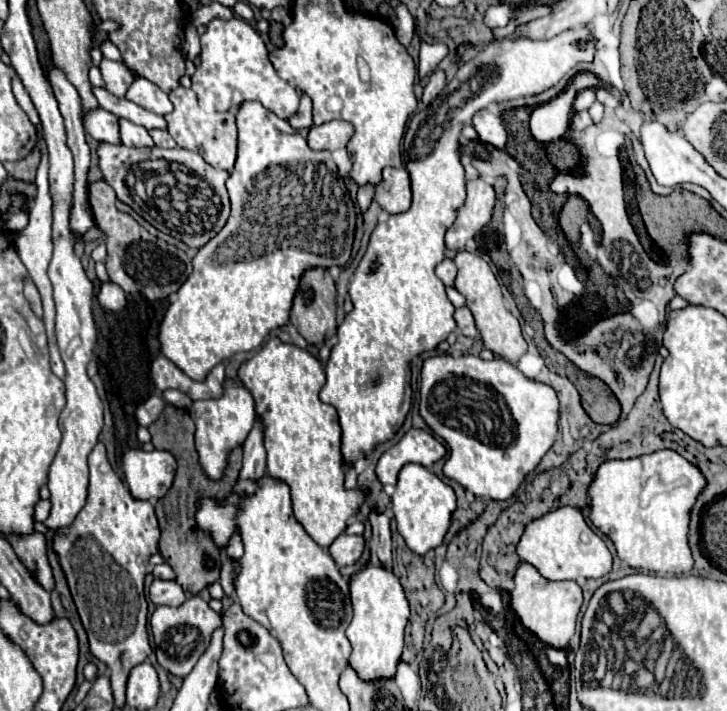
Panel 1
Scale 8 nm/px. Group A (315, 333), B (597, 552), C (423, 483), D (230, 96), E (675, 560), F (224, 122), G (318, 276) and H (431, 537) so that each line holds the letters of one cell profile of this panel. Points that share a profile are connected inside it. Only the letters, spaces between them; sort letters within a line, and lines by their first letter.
A G
B
C H
D
E
F

